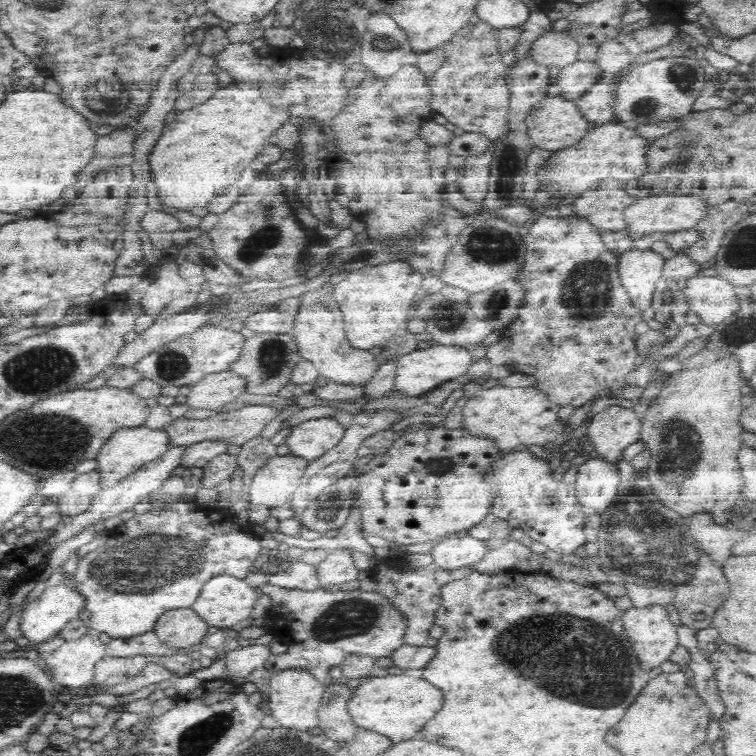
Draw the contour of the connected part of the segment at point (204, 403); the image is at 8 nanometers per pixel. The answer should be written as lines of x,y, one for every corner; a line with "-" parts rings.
232,371
207,374
191,385
185,404
192,410
216,409
232,402
244,392
244,379

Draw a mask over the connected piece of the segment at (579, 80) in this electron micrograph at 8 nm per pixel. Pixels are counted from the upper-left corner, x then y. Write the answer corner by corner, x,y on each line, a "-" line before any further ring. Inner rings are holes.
576,60
560,70
556,82
562,97
575,101
600,84
601,78
602,68
596,61

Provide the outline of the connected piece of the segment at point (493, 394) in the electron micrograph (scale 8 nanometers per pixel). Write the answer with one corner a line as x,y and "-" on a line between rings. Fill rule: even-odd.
496,385
479,391
462,408
463,429
470,435
494,441
500,451
519,450
531,444
545,445
549,442
562,445
566,436
560,433
564,422
557,418
558,405
550,404
538,390
532,387

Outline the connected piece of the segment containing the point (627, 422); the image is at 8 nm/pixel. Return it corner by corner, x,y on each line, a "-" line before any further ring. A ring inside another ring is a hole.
606,407
593,416
584,435
602,461
618,465
625,457
625,448
640,441
639,416
633,409

